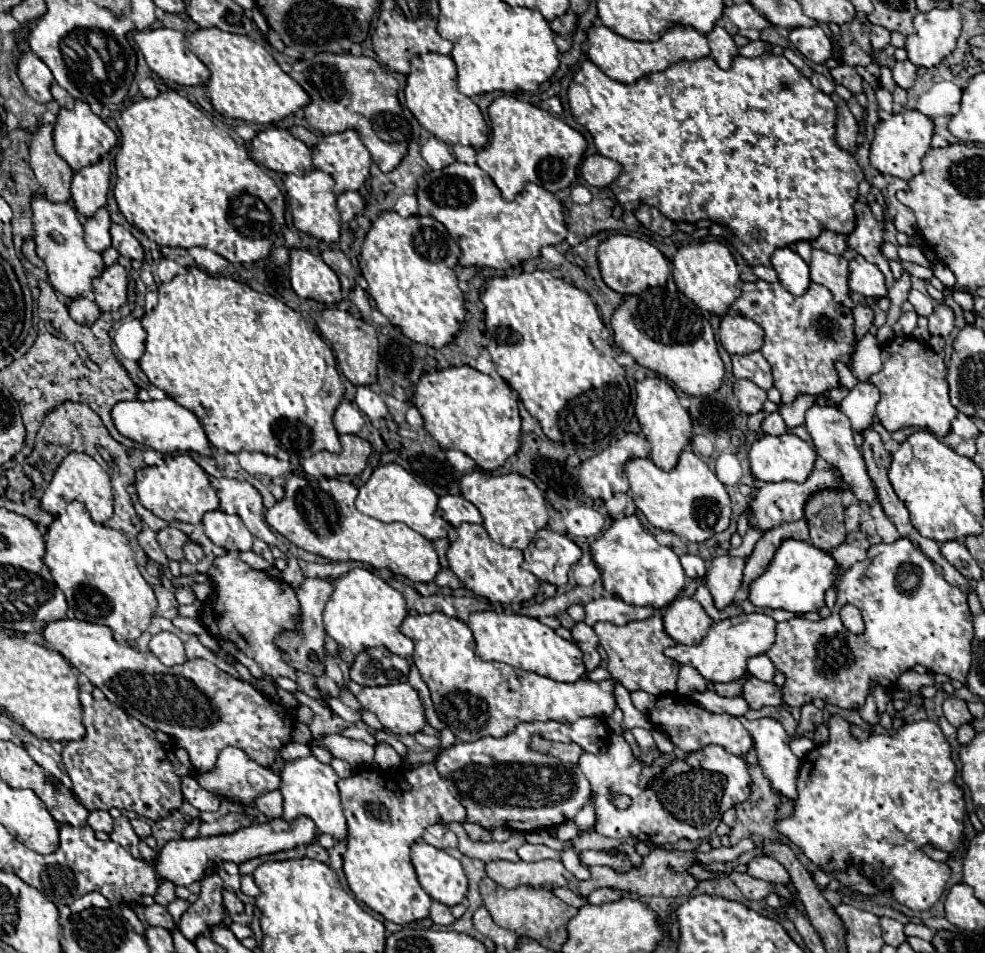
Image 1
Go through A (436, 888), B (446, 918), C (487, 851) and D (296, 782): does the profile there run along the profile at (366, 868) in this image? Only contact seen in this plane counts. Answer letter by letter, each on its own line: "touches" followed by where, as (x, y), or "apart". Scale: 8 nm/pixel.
A: touches (415, 870)
B: touches (430, 907)
C: touches (453, 821)
D: touches (343, 809)

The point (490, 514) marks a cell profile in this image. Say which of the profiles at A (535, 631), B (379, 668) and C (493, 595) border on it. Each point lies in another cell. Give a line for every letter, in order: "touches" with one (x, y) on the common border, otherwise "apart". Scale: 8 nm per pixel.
A: apart
B: apart
C: touches (497, 542)

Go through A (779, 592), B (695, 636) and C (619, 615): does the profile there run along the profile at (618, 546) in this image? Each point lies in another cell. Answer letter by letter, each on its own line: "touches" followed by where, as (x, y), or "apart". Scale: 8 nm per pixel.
A: apart
B: touches (672, 601)
C: touches (633, 605)

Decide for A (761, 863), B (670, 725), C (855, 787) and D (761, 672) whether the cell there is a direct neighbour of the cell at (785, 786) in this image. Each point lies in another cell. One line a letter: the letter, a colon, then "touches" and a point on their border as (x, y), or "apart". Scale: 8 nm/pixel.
A: apart
B: touches (747, 730)
C: touches (796, 781)
D: apart

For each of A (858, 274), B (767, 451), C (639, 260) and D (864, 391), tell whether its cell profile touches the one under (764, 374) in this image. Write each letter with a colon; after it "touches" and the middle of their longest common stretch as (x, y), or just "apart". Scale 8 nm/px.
A: apart
B: apart
C: apart
D: apart

